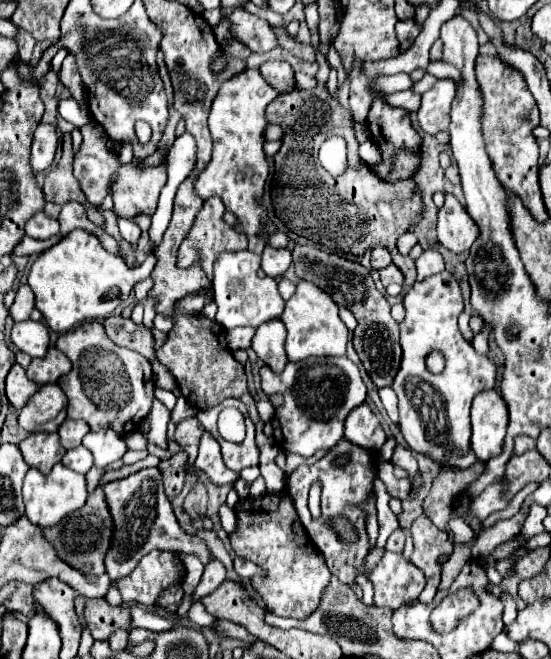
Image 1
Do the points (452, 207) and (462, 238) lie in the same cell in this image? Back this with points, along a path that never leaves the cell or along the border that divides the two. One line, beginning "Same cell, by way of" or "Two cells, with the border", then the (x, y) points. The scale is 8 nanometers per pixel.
Same cell, by way of (460, 221)

